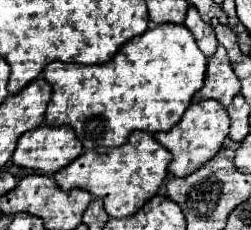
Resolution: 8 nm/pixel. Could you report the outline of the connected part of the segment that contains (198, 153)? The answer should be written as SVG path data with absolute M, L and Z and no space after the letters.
M200 100L188 106L184 116L176 126L172 126L168 132L156 132L154 138L172 152L172 162L168 164L168 172L172 176L190 174L190 170L200 168L208 158L212 158L220 148L224 138L228 136L230 118L226 114L226 108L220 106L220 102L214 100Z

